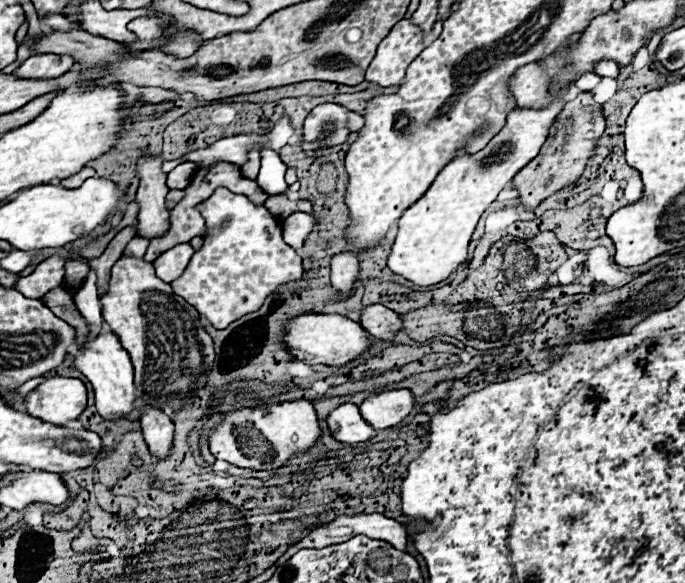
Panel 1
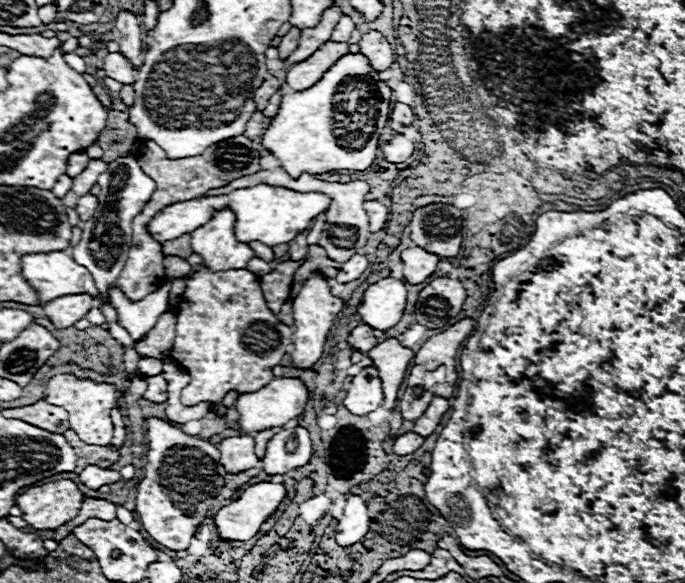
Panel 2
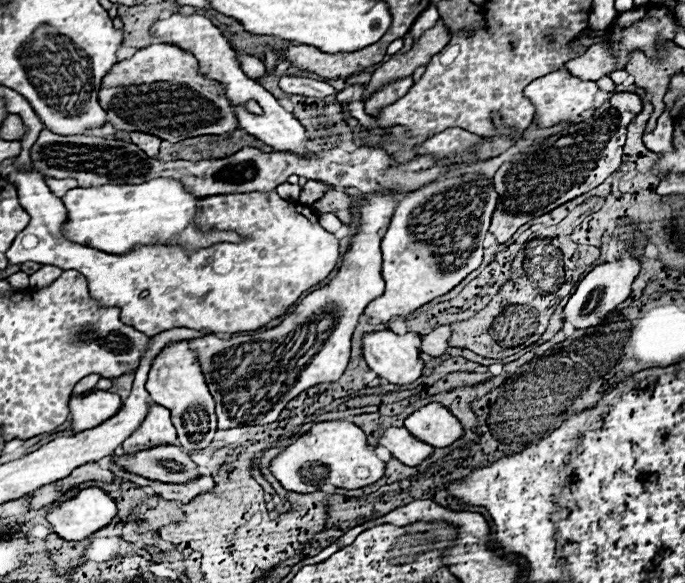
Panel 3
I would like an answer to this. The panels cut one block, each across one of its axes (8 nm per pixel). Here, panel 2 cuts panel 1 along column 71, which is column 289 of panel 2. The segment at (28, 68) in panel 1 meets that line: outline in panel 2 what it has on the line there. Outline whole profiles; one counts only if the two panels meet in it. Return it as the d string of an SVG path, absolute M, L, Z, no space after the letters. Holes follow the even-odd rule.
M330 8L324 12L322 22L318 26L304 28L298 48L286 60L282 60L282 64L286 68L290 68L290 66L294 66L294 62L302 62L302 58L310 58L310 54L314 54L314 50L318 50L318 46L322 46L322 42L330 40L330 34L332 34L334 26L338 24L338 18L340 18L340 14Z

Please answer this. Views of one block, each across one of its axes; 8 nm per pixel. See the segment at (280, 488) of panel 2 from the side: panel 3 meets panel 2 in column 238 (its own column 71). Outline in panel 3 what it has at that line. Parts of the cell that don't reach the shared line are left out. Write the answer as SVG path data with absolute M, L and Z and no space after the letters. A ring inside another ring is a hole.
M84 488L46 514L50 528L64 540L84 540L116 516L114 500L100 488Z

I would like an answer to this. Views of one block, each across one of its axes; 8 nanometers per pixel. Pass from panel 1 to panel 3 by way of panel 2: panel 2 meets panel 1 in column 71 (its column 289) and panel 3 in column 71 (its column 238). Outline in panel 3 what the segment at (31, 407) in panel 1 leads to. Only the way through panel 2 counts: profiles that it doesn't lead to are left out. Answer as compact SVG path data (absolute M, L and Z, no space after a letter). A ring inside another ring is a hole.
M92 388L90 392L72 396L68 408L72 416L72 430L78 432L88 430L90 426L98 426L98 422L104 422L106 418L112 418L122 408L122 400L108 390Z

